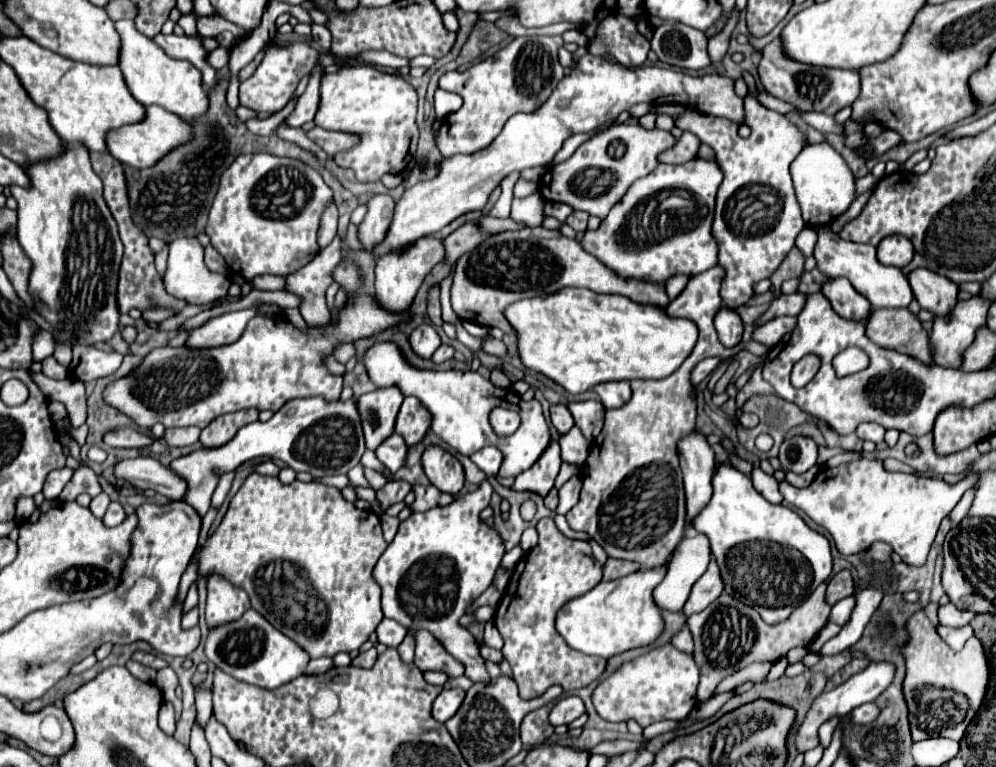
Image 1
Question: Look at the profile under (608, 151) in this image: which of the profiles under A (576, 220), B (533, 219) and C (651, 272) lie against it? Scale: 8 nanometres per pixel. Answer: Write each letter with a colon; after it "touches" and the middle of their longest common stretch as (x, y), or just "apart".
A: touches (583, 211)
B: touches (541, 195)
C: touches (628, 189)

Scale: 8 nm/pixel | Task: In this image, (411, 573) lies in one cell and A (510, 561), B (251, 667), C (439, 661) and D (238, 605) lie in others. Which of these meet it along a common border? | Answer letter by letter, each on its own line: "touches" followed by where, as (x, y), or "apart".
A: touches (500, 559)
B: apart
C: touches (444, 647)
D: apart

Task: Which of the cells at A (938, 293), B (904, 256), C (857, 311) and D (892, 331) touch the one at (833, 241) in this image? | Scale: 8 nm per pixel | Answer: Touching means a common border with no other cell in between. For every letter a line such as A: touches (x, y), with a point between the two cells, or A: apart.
A: touches (909, 284)
B: touches (886, 264)
C: touches (854, 288)
D: touches (889, 307)

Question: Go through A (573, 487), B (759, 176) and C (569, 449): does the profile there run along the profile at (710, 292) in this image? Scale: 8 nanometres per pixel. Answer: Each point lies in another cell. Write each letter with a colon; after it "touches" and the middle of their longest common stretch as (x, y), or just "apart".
A: touches (579, 494)
B: touches (721, 283)
C: touches (588, 454)

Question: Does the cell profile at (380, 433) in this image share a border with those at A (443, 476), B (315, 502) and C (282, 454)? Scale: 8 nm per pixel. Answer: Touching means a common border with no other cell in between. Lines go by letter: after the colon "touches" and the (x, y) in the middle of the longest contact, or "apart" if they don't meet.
A: apart
B: apart
C: touches (361, 422)

